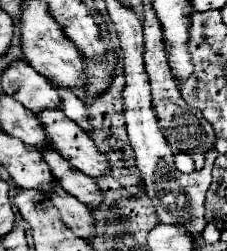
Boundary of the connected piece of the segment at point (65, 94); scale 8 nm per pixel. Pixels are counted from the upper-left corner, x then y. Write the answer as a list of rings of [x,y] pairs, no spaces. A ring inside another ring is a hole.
[[[54,85],[54,89],[60,95],[60,111],[66,117],[70,117],[72,121],[84,125],[84,129],[90,129],[90,125],[88,125],[88,111],[84,107],[84,101],[78,99],[72,89],[66,89],[66,87],[60,89],[60,85]]]

